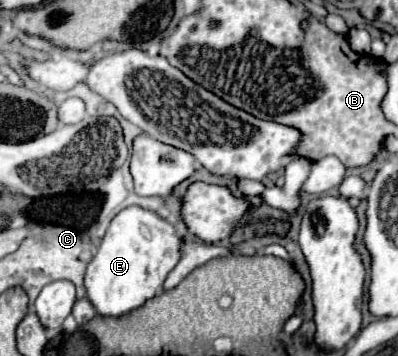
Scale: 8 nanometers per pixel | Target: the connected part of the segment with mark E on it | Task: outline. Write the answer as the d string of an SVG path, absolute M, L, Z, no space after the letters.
M127 207L111 221L85 273L87 299L97 315L121 317L159 293L167 273L179 261L179 239L175 239L175 231L179 231L177 225L141 207Z

